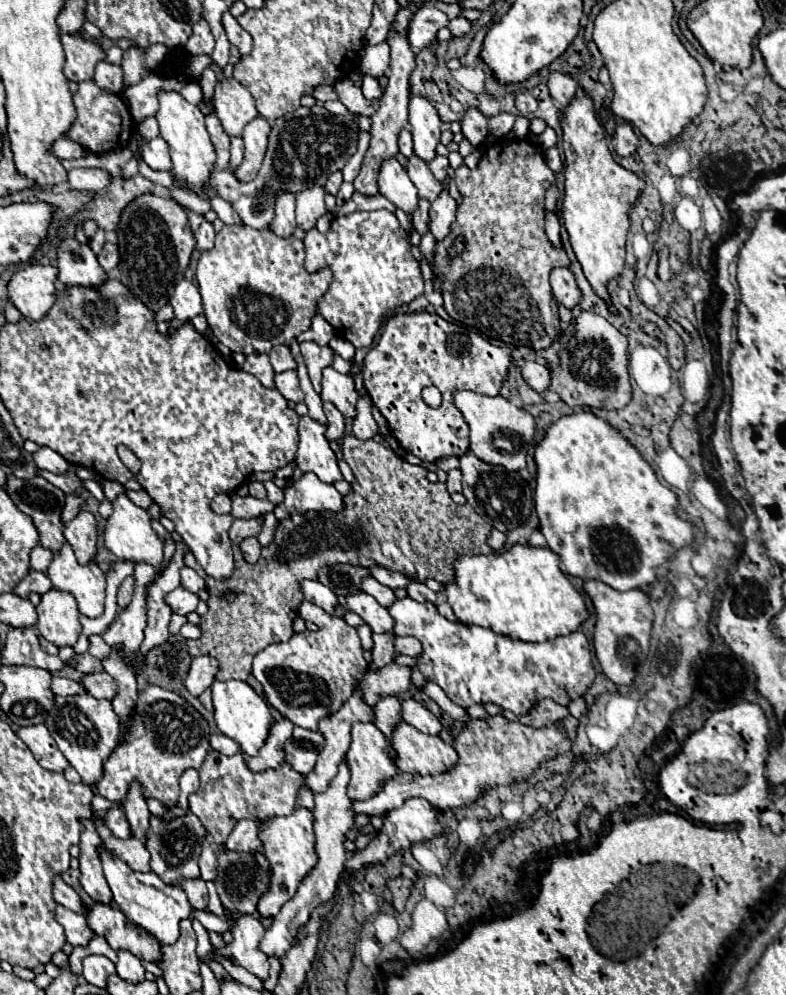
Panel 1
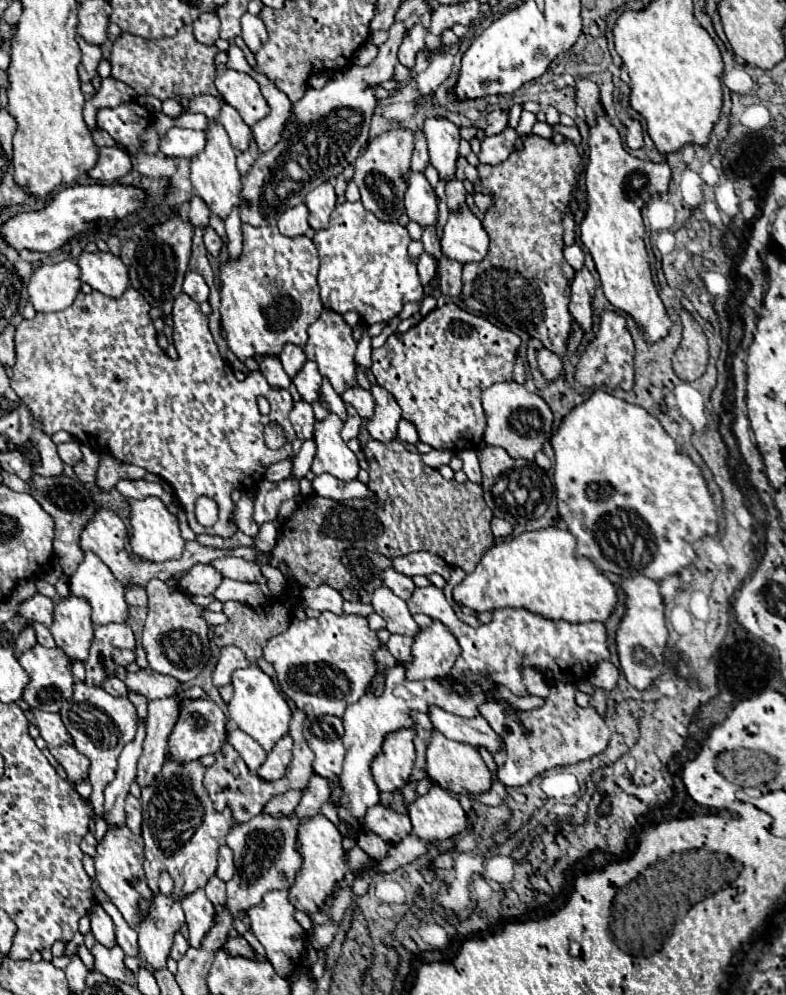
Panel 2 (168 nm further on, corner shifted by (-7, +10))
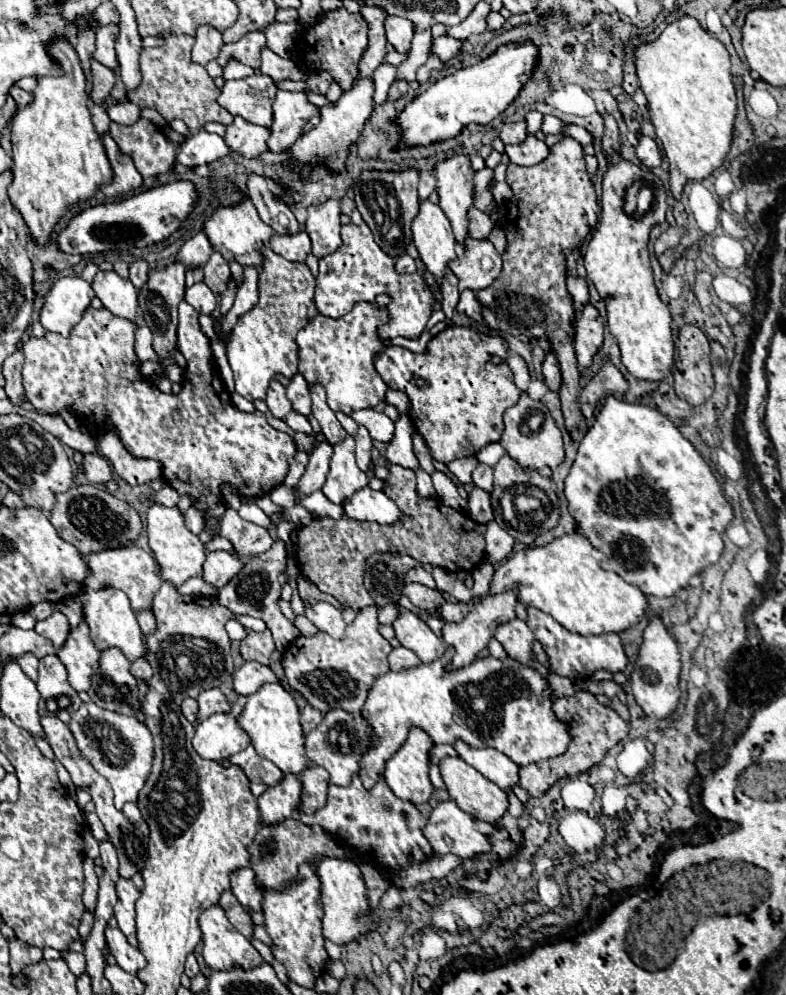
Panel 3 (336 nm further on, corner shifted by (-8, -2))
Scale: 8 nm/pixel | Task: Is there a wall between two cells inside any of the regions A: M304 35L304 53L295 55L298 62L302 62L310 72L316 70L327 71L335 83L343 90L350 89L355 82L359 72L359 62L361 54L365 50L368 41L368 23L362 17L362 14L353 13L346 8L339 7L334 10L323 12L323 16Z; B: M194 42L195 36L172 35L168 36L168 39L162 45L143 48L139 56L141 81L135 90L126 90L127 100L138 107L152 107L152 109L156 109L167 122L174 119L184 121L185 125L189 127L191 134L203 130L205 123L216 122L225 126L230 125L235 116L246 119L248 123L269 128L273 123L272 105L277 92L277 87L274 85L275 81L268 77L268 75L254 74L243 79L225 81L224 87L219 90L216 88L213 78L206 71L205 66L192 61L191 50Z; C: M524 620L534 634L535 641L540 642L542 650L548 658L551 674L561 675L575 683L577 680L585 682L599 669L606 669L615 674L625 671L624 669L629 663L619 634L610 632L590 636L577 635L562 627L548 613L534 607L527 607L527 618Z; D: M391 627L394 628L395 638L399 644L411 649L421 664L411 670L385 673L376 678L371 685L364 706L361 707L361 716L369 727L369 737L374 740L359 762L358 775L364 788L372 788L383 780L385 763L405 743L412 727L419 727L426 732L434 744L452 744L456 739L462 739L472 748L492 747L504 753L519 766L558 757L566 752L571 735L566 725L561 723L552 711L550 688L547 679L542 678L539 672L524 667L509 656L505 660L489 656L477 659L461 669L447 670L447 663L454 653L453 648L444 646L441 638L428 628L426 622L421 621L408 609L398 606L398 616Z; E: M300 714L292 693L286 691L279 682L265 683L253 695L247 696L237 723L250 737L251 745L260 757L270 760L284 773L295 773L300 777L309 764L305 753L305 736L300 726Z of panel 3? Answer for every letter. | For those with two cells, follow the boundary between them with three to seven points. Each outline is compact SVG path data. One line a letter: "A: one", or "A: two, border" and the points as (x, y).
A: one
B: two, border (221, 90), (216, 100), (234, 116)
C: one
D: two, border (446, 647), (439, 658), (421, 664)
E: one

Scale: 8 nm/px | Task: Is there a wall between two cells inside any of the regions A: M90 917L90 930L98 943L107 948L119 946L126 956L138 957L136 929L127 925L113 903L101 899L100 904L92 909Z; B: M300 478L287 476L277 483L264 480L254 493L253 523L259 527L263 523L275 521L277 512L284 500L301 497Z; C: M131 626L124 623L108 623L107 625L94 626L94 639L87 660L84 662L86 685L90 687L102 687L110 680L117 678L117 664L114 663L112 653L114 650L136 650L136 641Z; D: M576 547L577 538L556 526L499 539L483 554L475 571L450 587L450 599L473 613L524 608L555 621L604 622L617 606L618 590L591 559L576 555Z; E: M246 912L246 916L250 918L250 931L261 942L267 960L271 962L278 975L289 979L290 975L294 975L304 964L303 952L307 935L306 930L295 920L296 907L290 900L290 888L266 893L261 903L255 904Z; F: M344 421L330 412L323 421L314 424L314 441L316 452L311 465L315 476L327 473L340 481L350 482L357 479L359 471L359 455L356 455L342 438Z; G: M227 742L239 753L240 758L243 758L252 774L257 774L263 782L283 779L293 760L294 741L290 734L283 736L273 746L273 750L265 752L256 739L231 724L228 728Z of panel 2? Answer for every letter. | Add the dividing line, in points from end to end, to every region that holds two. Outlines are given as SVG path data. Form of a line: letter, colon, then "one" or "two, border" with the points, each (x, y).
A: two, border (100, 904), (115, 927), (115, 941), (117, 945)
B: one
C: one
D: one
E: one
F: one
G: two, border (268, 752), (261, 763), (256, 773)

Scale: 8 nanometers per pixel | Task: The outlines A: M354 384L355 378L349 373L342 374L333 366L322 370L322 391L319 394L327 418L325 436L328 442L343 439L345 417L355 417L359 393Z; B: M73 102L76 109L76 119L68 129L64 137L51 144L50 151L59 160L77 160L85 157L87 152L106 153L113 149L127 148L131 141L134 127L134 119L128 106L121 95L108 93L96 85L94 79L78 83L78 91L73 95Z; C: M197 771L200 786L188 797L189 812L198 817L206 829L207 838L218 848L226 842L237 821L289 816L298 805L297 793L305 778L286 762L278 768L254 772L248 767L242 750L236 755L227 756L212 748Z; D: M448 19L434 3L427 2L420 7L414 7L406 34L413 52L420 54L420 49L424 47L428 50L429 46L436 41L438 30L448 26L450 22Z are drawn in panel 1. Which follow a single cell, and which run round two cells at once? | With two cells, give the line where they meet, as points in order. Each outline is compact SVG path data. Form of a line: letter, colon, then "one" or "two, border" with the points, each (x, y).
A: two, border (323, 402), (329, 401), (345, 416)
B: two, border (63, 137), (77, 142), (87, 151)
C: one
D: one

